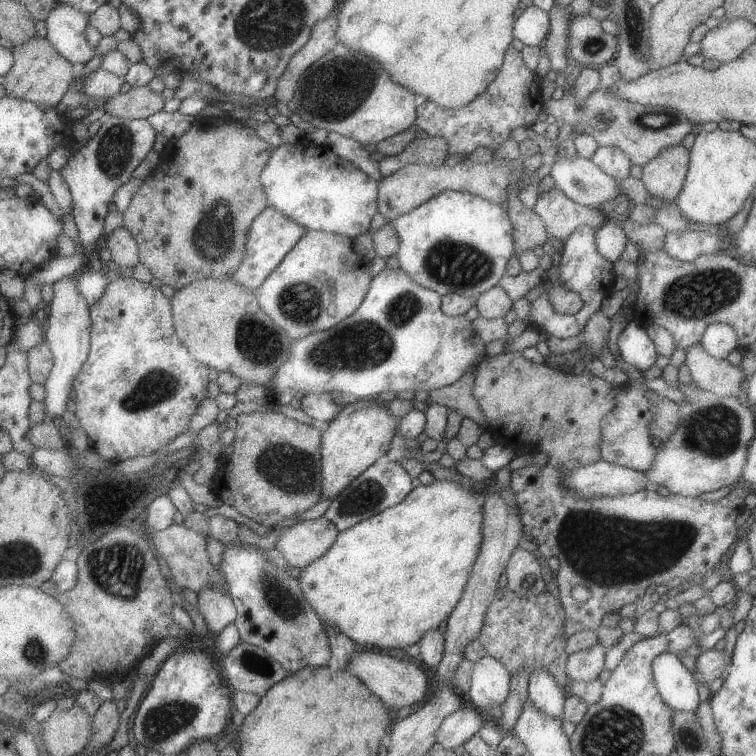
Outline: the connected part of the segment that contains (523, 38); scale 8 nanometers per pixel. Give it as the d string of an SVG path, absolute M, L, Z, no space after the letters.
M535 5L522 10L519 17L513 21L513 38L520 40L525 46L543 47L550 25L548 12Z

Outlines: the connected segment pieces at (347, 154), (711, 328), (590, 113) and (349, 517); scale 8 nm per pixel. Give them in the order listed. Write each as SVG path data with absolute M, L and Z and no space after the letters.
M327 133L325 144L335 156L349 160L359 170L363 170L371 180L379 180L382 176L378 169L378 161L373 158L357 140L341 136L340 134Z
M721 322L707 325L701 336L700 344L709 356L719 359L726 359L738 346L733 328Z
M603 86L587 94L581 106L581 121L582 133L594 138L598 146L619 148L629 158L631 164L640 167L655 158L663 148L677 146L685 134L697 129L679 111L623 100L615 96L612 87Z
M379 458L359 473L341 492L337 492L329 506L323 513L326 518L337 527L338 532L347 530L362 520L367 520L379 514L386 508L399 504L411 492L411 478L397 462L387 458Z

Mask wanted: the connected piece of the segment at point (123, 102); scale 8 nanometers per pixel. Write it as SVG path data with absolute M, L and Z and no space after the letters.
M148 86L131 87L127 92L117 93L99 108L109 116L122 119L146 119L163 108L161 93L151 92Z

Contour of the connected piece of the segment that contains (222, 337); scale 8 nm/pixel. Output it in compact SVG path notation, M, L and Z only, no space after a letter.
M201 279L176 289L170 303L175 334L195 360L214 368L218 373L231 372L242 383L251 382L261 387L271 384L277 368L289 358L291 340L285 332L275 328L267 316L263 316L255 298L255 291L235 284L232 279Z

